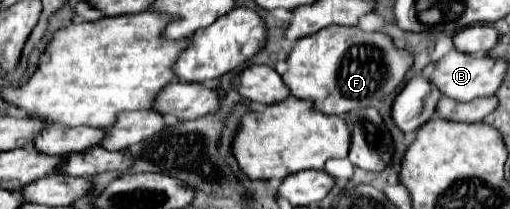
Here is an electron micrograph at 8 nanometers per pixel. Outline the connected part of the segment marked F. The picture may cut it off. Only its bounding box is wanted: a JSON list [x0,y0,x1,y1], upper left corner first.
[282,27,412,115]

